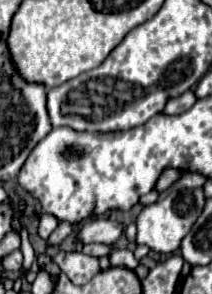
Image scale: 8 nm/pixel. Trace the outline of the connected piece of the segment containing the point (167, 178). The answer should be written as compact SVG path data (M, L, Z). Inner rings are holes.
M167 168L167 170L159 176L159 180L157 180L157 192L165 192L173 182L177 182L177 180L179 180L179 176L181 176L181 172L179 172L179 170Z

